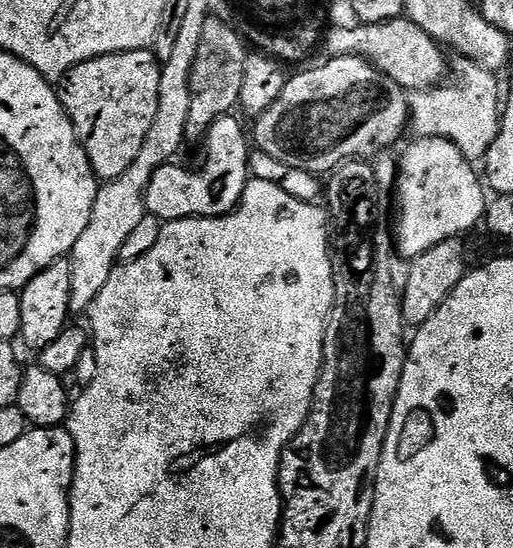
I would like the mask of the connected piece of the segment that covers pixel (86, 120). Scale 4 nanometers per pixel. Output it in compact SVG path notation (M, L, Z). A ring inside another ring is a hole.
M151 49L103 54L78 64L59 83L60 103L74 124L97 179L113 182L115 178L122 176L122 172L126 172L126 168L130 168L130 164L134 164L134 156L138 156L142 144L146 141L146 134L150 132L150 124L154 124L154 115L158 113L158 80L161 65Z

